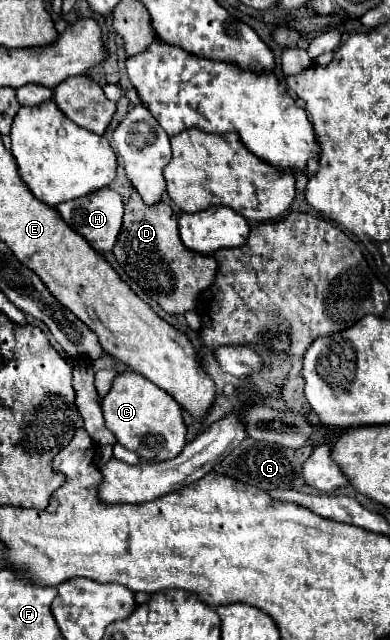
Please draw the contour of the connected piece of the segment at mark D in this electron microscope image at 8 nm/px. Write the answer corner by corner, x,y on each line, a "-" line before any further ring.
132,191
128,203
124,205
124,221
112,253
126,275
172,315
182,315
194,309
196,295
210,287
218,269
212,255
194,253
182,245
178,235
178,215
172,205
160,201
148,207
136,191

